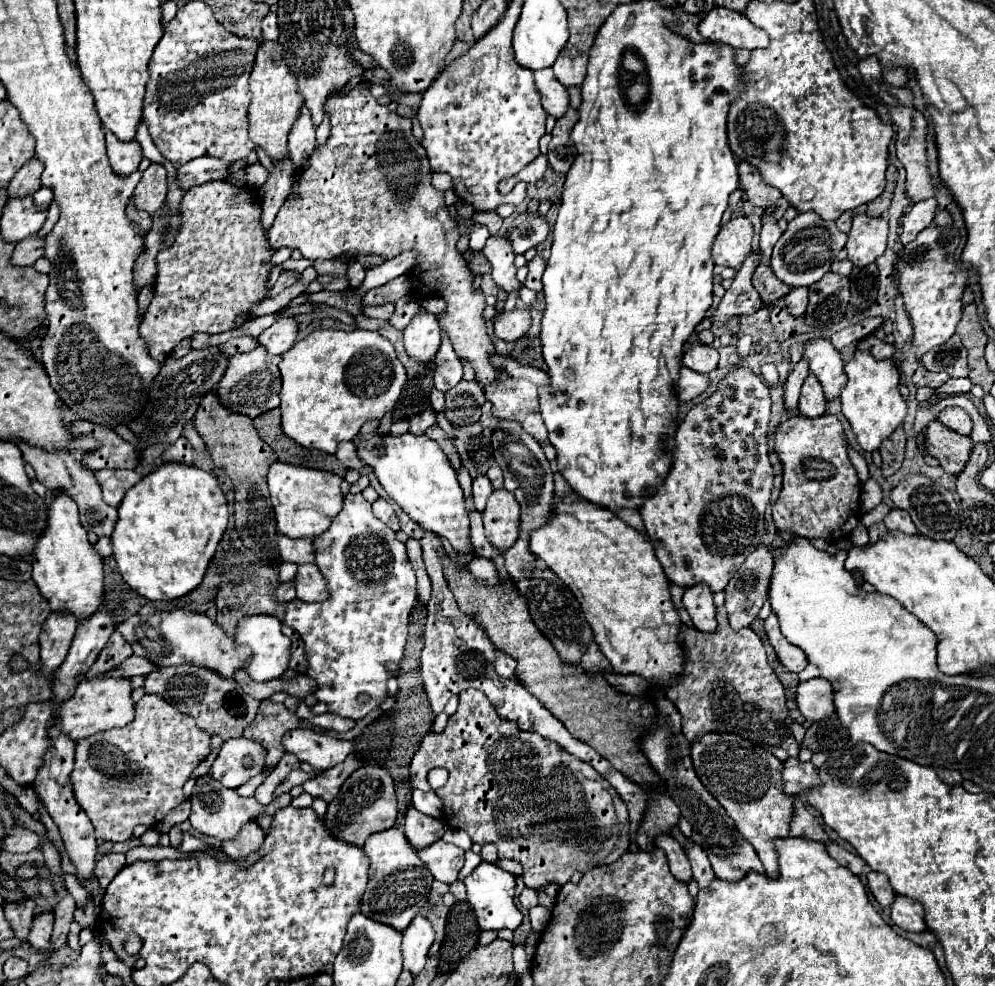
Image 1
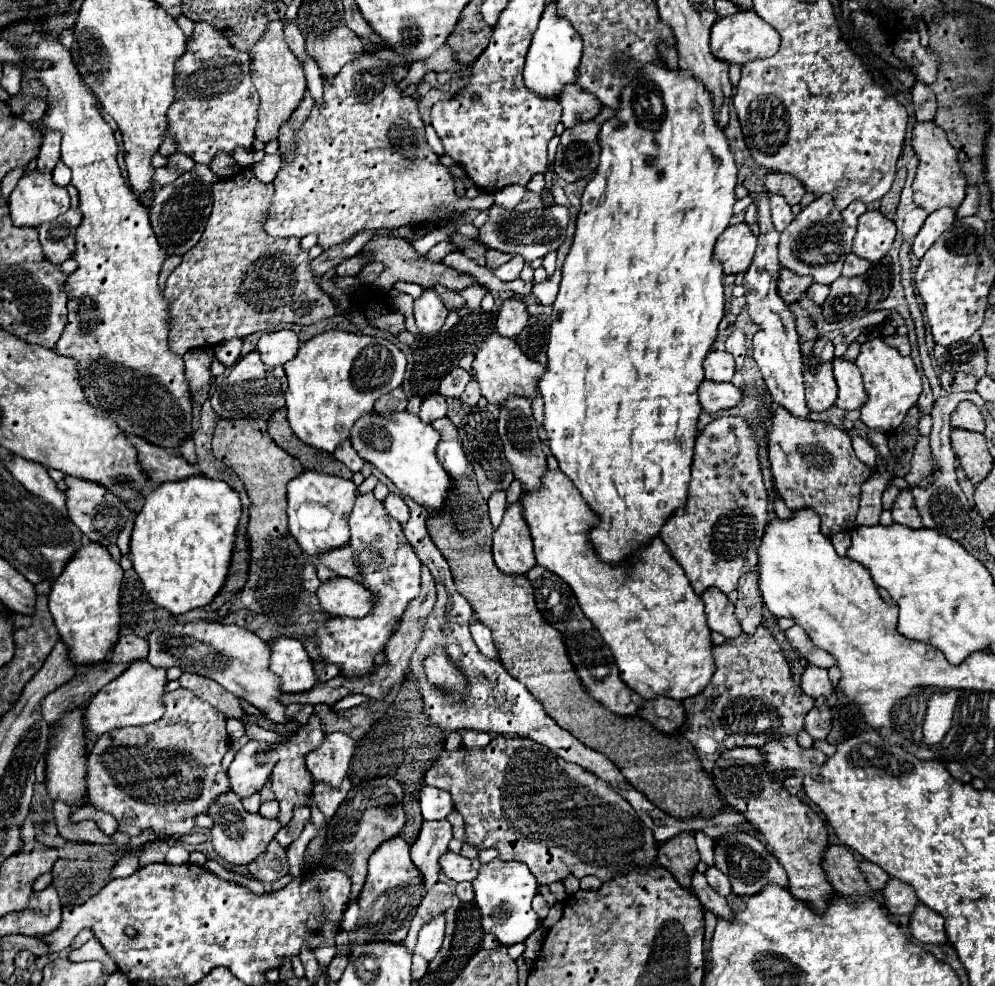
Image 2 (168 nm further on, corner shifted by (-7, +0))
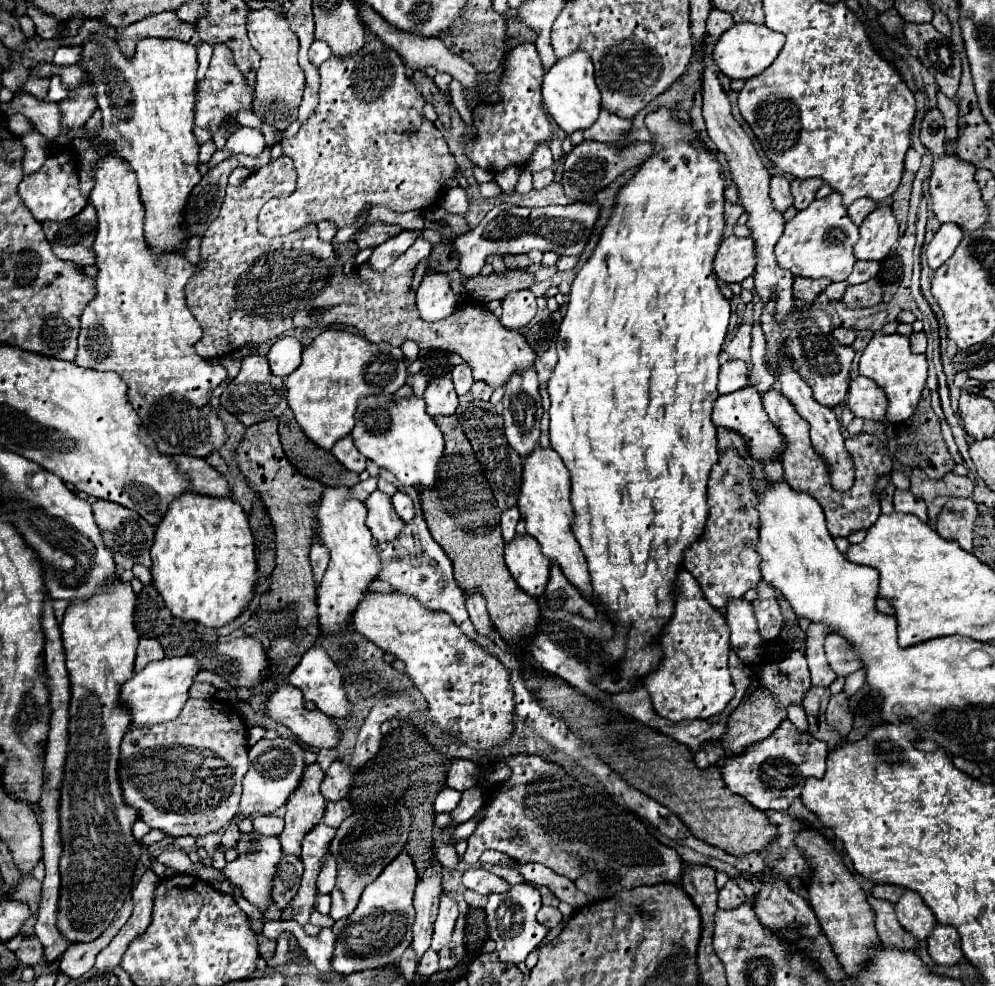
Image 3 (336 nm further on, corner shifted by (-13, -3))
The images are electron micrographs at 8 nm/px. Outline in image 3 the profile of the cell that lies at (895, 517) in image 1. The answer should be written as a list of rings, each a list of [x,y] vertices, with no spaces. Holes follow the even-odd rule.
[[[896,491],[894,493],[894,509],[900,513],[912,513],[920,521],[928,523],[928,513],[926,513],[926,503],[918,497],[914,497],[910,491]]]

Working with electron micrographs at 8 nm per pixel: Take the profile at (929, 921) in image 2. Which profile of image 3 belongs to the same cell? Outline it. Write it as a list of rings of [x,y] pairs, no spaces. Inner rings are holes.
[[[936,923],[928,937],[928,953],[940,965],[954,965],[962,959],[960,937],[952,925]]]

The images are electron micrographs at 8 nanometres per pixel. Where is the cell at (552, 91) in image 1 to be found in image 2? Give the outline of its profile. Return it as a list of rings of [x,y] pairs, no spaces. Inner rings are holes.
[[[572,84],[566,86],[562,90],[560,96],[560,104],[562,104],[562,124],[566,128],[574,128],[580,122],[590,122],[596,118],[596,114],[600,112],[602,104],[596,96],[584,92],[580,86]]]

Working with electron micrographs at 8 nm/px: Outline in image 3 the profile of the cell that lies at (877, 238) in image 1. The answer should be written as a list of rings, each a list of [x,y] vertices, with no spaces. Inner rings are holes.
[[[878,207],[860,225],[860,239],[854,245],[854,257],[880,261],[890,253],[898,237],[900,237],[900,231],[892,215],[892,209]]]

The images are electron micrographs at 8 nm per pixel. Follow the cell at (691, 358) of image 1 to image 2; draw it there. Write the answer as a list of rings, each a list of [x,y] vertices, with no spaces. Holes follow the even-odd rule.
[[[712,350],[706,360],[704,360],[704,372],[706,380],[712,382],[730,382],[736,368],[734,368],[734,358],[728,352],[716,352]]]

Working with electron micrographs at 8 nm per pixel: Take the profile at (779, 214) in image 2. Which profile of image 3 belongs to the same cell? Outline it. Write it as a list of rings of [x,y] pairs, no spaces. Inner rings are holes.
[[[774,175],[770,181],[770,197],[774,201],[776,211],[784,213],[792,207],[792,195],[790,195],[790,181],[782,175]]]

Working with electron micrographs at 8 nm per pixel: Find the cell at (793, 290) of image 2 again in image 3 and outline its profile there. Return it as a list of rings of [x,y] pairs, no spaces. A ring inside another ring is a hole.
[[[794,277],[794,299],[796,301],[814,301],[830,283],[832,283],[830,279]]]

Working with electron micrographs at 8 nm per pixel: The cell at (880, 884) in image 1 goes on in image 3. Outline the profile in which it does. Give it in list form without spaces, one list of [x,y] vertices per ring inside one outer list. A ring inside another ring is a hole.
[[[906,889],[904,895],[900,897],[900,903],[896,903],[894,909],[896,909],[896,917],[898,917],[900,925],[906,931],[910,931],[916,939],[926,939],[930,935],[932,927],[936,925],[934,913],[914,891]]]

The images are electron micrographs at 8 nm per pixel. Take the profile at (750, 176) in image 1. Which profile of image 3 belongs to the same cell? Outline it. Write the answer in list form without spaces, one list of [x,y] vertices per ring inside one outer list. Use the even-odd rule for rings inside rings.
[[[792,179],[790,187],[792,187],[792,197],[794,197],[794,207],[798,211],[806,209],[814,201],[814,195],[820,185],[822,185],[822,179],[804,179],[804,181]]]

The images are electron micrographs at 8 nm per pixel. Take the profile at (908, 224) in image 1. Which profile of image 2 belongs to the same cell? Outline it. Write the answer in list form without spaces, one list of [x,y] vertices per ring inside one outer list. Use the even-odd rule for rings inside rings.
[[[940,208],[938,212],[932,212],[914,238],[912,244],[914,256],[922,258],[928,252],[928,248],[932,248],[934,242],[942,236],[942,232],[946,232],[954,224],[954,220],[956,220],[956,212],[952,208]]]

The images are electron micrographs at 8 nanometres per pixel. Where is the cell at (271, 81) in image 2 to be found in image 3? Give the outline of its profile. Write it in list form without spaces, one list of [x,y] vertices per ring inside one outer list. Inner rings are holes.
[[[264,7],[248,15],[248,37],[252,47],[260,55],[260,67],[256,75],[256,101],[254,111],[292,111],[296,113],[302,91],[304,91],[304,71],[298,65],[298,37],[290,31],[288,21],[276,11]]]

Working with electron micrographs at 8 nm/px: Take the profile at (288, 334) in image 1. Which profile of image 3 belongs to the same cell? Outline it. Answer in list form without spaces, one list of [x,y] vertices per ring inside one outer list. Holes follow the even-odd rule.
[[[296,337],[278,339],[268,353],[270,371],[278,377],[290,375],[300,365],[300,353],[302,353],[302,345]]]

